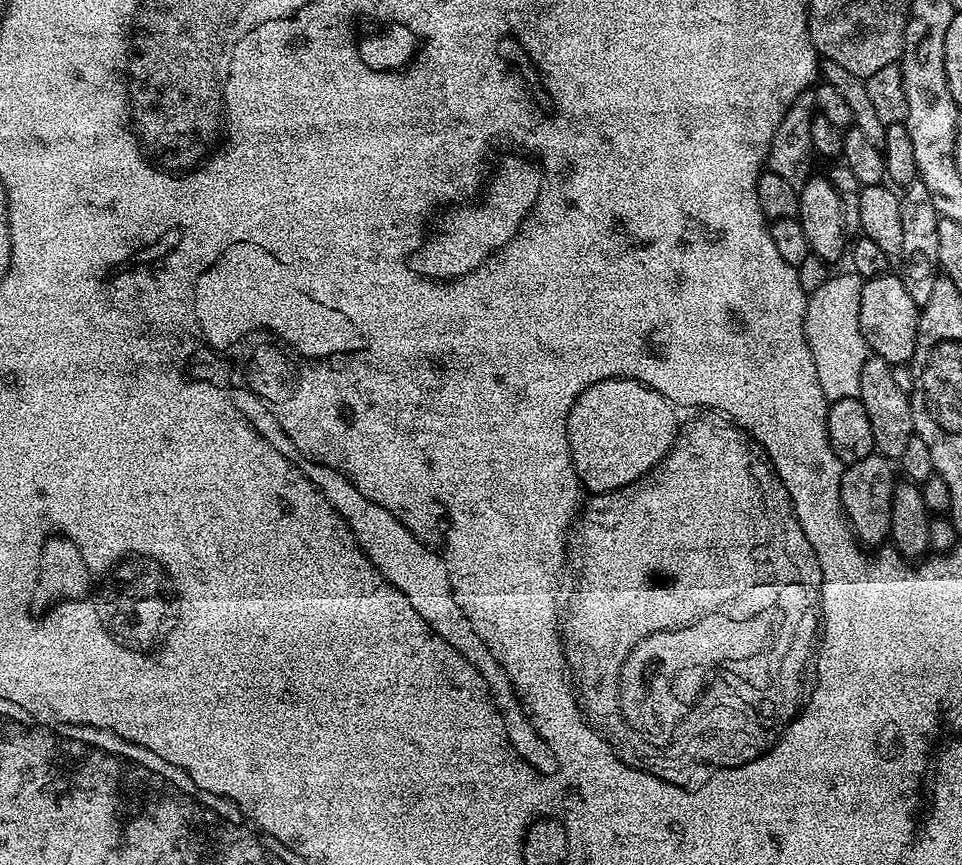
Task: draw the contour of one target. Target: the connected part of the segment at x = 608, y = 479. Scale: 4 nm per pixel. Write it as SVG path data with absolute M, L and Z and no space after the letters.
M598 380L583 389L566 422L572 465L583 491L613 492L645 476L672 449L678 431L675 410L669 397L643 380Z

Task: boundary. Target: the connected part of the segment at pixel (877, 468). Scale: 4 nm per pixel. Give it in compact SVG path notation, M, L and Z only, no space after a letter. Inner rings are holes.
M873 454L847 465L840 473L840 501L844 515L852 525L853 536L872 550L879 549L889 539L890 506L898 483L897 477L892 477L892 468L894 472L893 461L887 456Z

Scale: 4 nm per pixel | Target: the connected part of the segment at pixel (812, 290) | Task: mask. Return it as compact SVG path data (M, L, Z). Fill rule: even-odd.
M821 256L802 258L797 267L798 282L809 293L804 315L804 337L814 358L814 370L818 370L818 386L828 401L857 398L862 366L866 364L870 349L860 329L862 286L865 280L857 272L845 270L828 280L828 268Z

